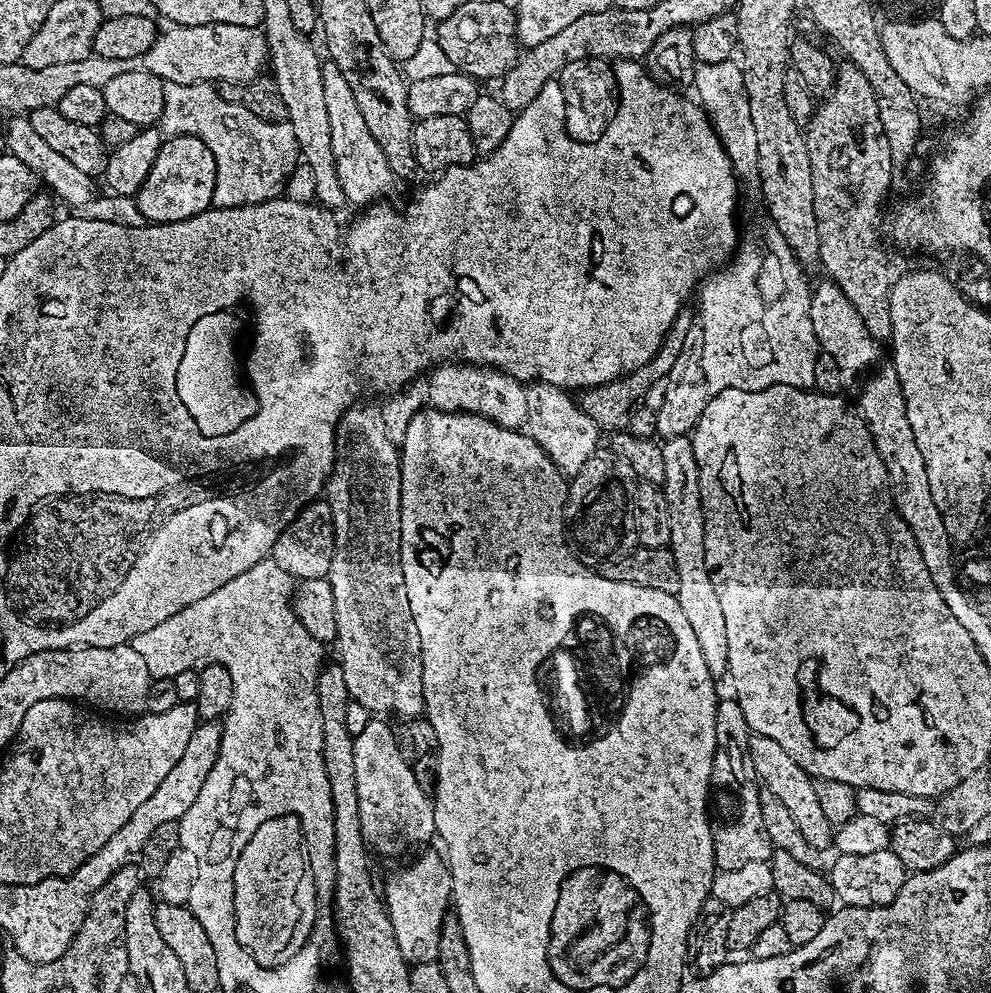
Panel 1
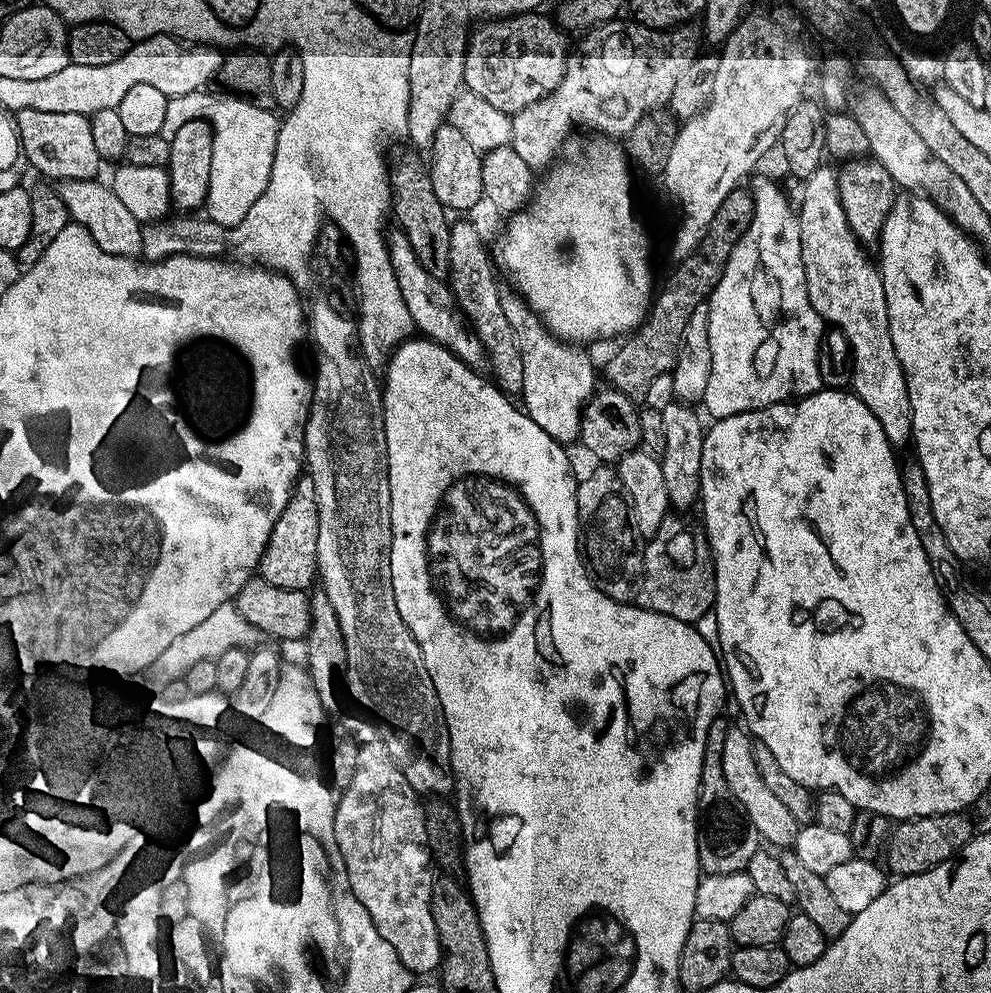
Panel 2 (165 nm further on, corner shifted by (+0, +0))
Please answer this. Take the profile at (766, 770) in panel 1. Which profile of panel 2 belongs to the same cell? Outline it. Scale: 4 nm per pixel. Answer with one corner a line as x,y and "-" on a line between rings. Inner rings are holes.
729,727
726,738
722,742
720,761
722,774
726,774
726,786
730,786
734,798
742,806
742,810
748,816
748,821
754,826
754,830
760,835
765,845
776,850
791,849
796,835
801,830
801,821
796,821
796,816
788,809
787,802
764,781
764,776
760,773
755,758
752,757
753,737
743,727
740,728

